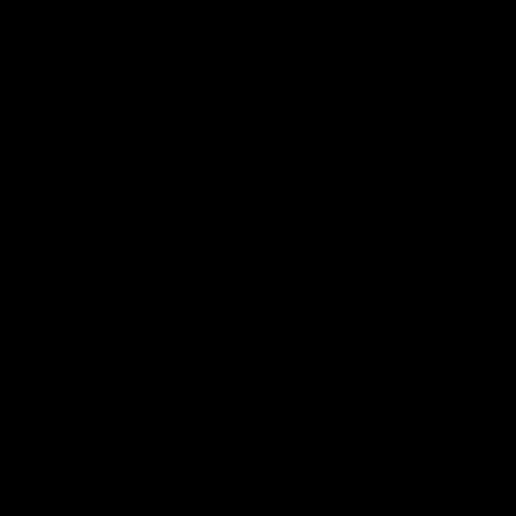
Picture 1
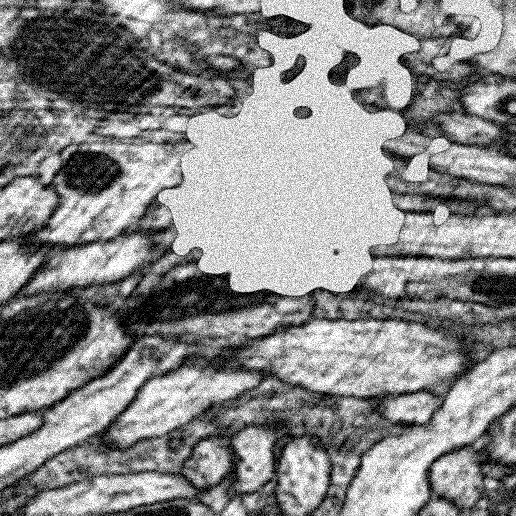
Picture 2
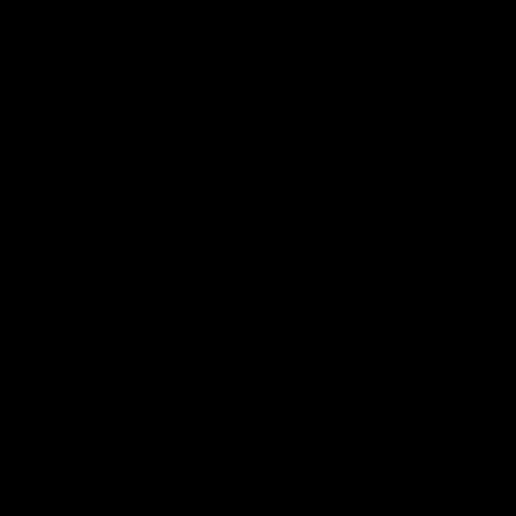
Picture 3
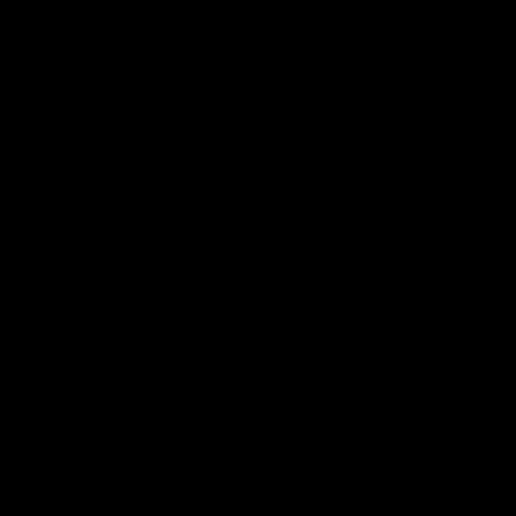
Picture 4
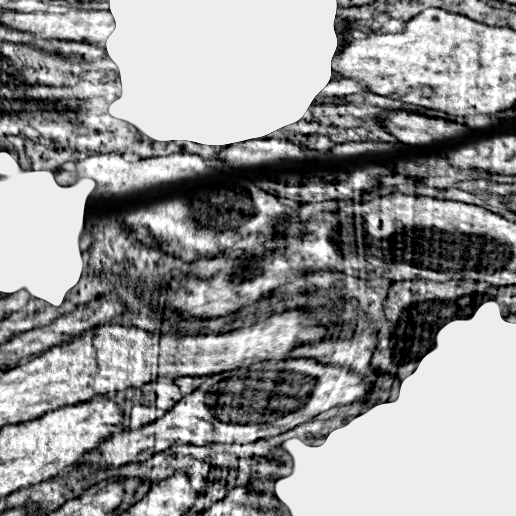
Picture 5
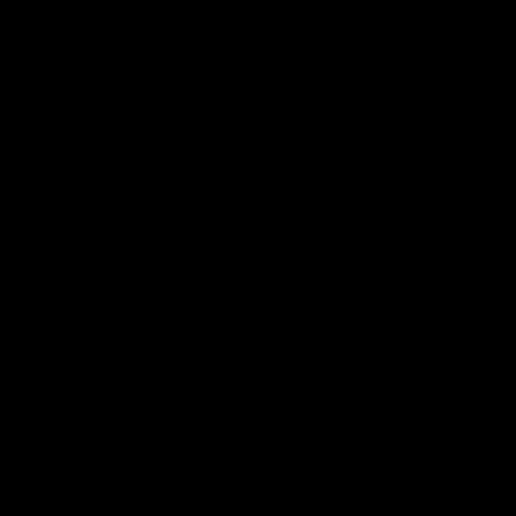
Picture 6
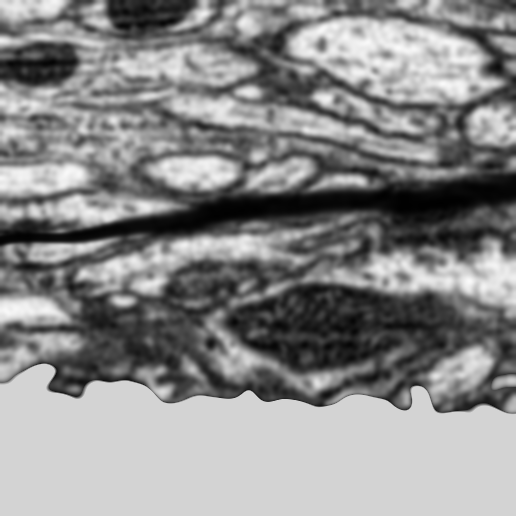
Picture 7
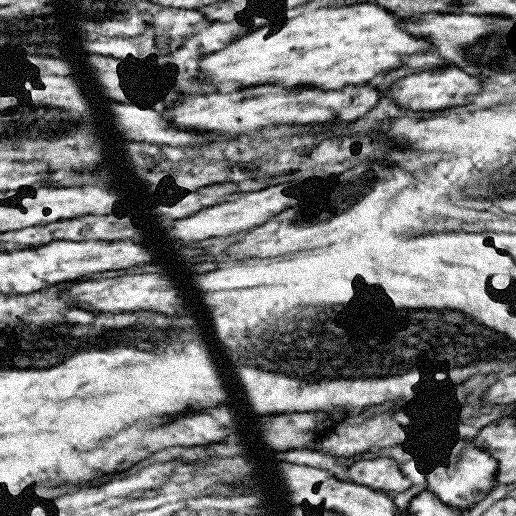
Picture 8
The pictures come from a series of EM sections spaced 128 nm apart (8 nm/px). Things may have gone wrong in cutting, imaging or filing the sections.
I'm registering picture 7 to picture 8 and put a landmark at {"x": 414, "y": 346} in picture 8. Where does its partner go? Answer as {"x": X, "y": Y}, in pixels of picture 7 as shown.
{"x": 402, "y": 327}

